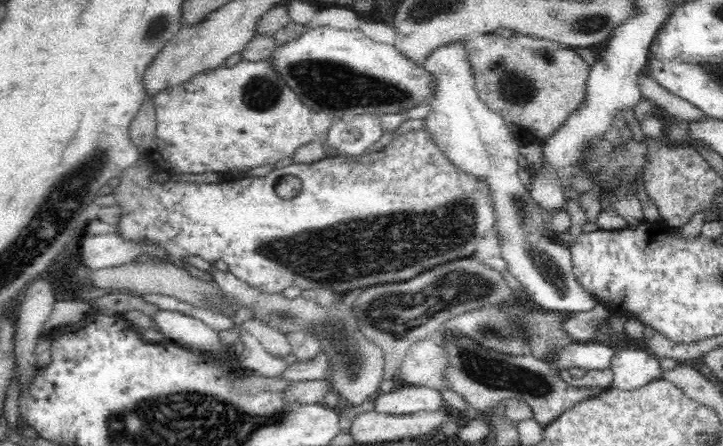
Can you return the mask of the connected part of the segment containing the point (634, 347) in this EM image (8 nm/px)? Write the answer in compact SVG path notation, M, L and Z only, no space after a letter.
M639 343L617 347L613 345L614 354L611 361L613 382L610 387L619 390L642 388L652 380L660 379L659 357L649 352Z

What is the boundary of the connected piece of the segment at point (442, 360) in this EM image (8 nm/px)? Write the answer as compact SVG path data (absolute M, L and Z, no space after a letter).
M424 338L408 348L403 356L396 379L410 386L428 386L434 390L449 390L444 374L449 364L448 355L436 339Z

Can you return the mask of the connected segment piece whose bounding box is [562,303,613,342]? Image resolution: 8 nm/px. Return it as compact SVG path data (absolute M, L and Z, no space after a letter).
M597 303L588 312L576 312L565 318L562 326L575 342L589 342L597 333L597 326L612 314L612 308L606 308L603 304Z

